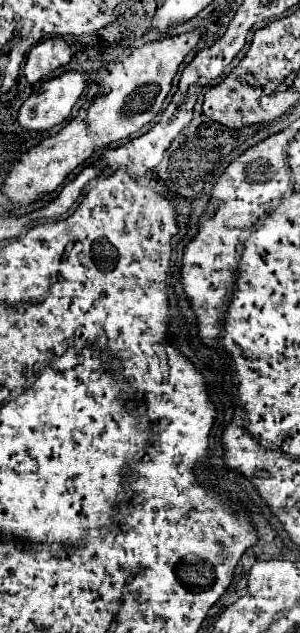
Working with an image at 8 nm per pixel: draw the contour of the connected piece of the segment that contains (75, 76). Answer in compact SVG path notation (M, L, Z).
M67 71L41 85L17 113L17 123L25 131L49 131L63 123L79 95L85 89L85 75L81 71Z

